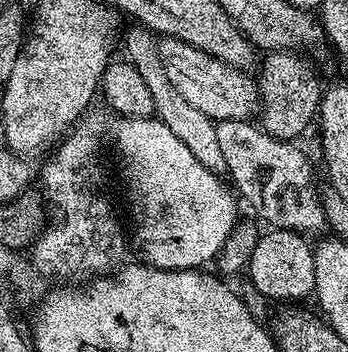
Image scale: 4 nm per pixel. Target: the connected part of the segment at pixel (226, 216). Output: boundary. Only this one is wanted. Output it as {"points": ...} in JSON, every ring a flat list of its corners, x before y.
{"points":[[124,117,117,120,117,152,121,155,121,168,125,171,125,196,129,199,129,216,133,219,133,236,131,232,131,244,137,247,137,252,142,261,152,266,152,268,162,268,163,270,187,270,195,268,198,270,206,267,205,263,216,261,220,254,224,243,227,242,228,235,237,224,239,219,239,211,237,212,238,197,235,195,234,189,213,169,203,166,203,162,199,162,199,158,195,158,195,154,191,154,191,150,187,150,187,146,183,146,183,142,179,142,179,138,175,138,175,134,171,134,171,130,163,121,149,117]]}

